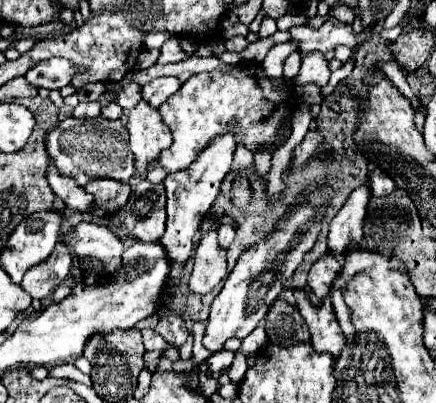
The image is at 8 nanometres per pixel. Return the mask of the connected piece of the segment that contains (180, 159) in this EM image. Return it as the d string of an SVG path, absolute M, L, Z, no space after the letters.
M319 52L303 54L301 56L301 68L297 76L293 76L289 82L285 80L283 88L277 88L271 84L269 76L265 74L263 68L255 68L253 72L249 68L239 68L233 72L221 72L221 70L211 70L211 72L201 72L191 76L163 106L159 106L161 120L169 126L173 132L173 144L169 150L165 150L159 158L161 166L171 174L185 170L191 166L191 162L197 158L201 150L207 148L207 144L229 130L229 122L235 120L235 142L237 146L243 144L247 150L257 152L257 150L273 150L275 146L281 146L289 134L285 134L281 140L277 138L279 128L287 122L291 114L291 106L287 102L287 88L295 86L305 86L305 84L327 84L331 76L329 62L323 58Z

